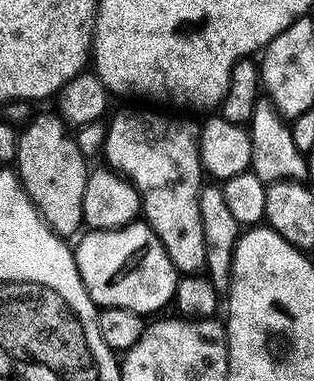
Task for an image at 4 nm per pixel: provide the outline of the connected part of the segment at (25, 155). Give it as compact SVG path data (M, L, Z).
M44 114L36 119L33 117L19 135L18 173L24 183L24 191L44 217L47 226L59 238L72 240L81 233L80 226L85 225L84 201L90 166L79 150L77 139L72 134L68 135L70 127L67 122L53 114Z

